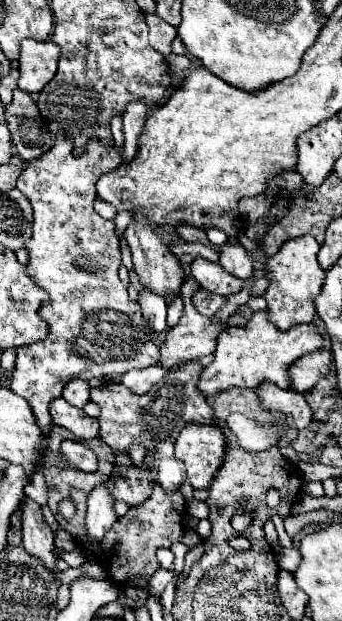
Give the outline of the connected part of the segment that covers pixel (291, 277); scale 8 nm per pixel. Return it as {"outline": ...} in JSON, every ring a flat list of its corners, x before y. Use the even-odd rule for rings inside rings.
{"outline":[[304,235,298,239,286,241,280,251,268,259,268,289,264,293,268,301,268,313,270,321,276,323,282,331,290,329,298,323,310,323,314,319,316,307,314,297,322,291,326,271,318,263,318,251,320,245,312,235]]}

